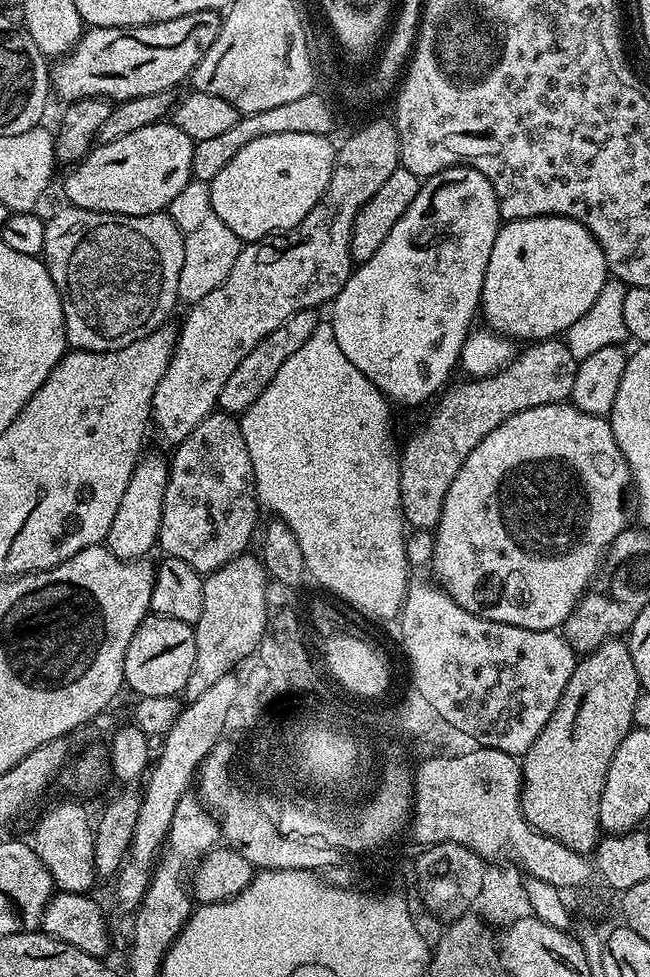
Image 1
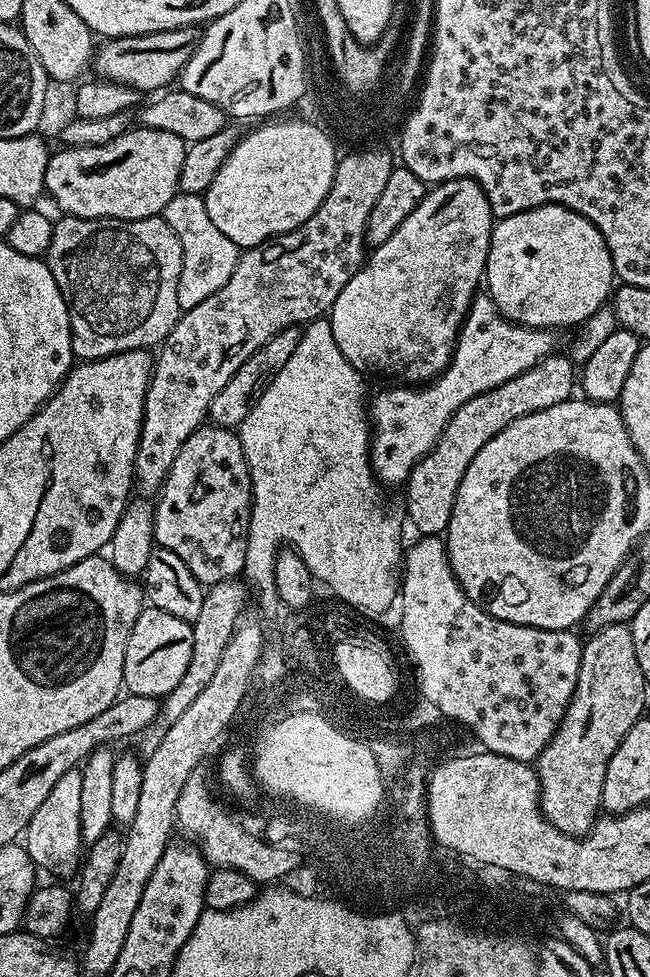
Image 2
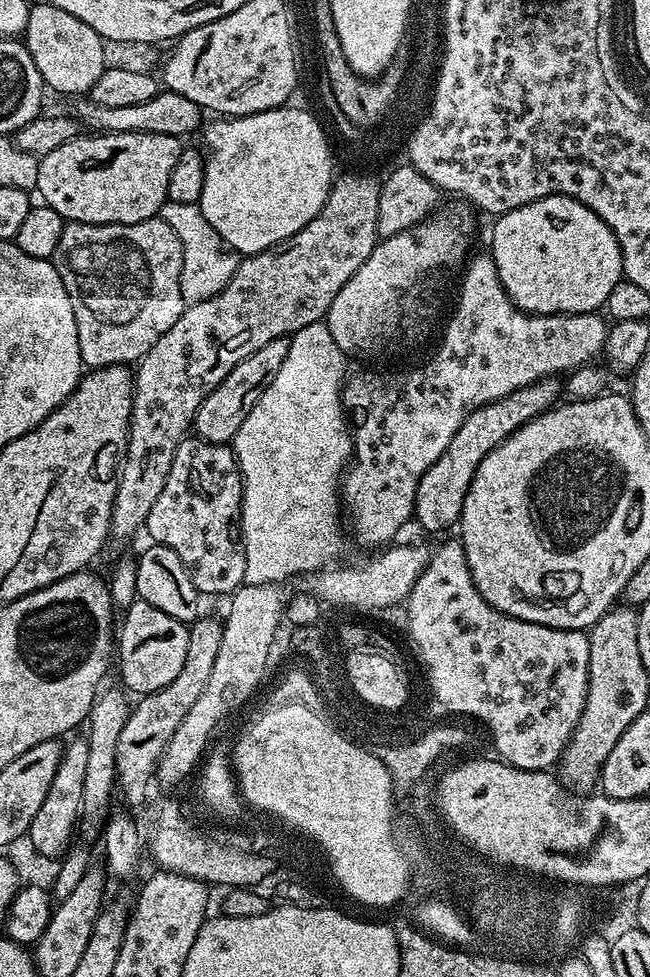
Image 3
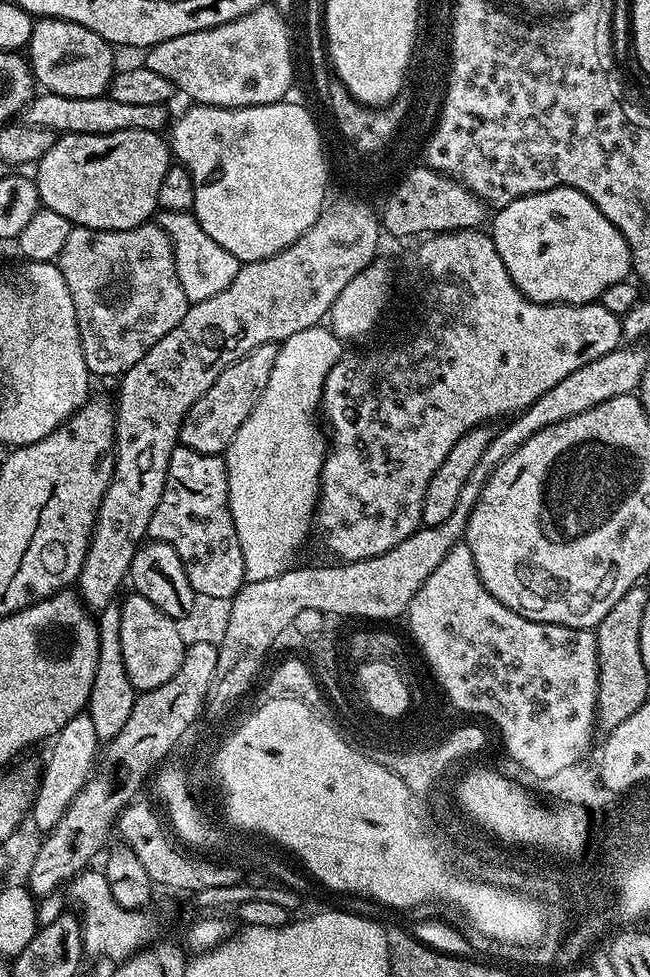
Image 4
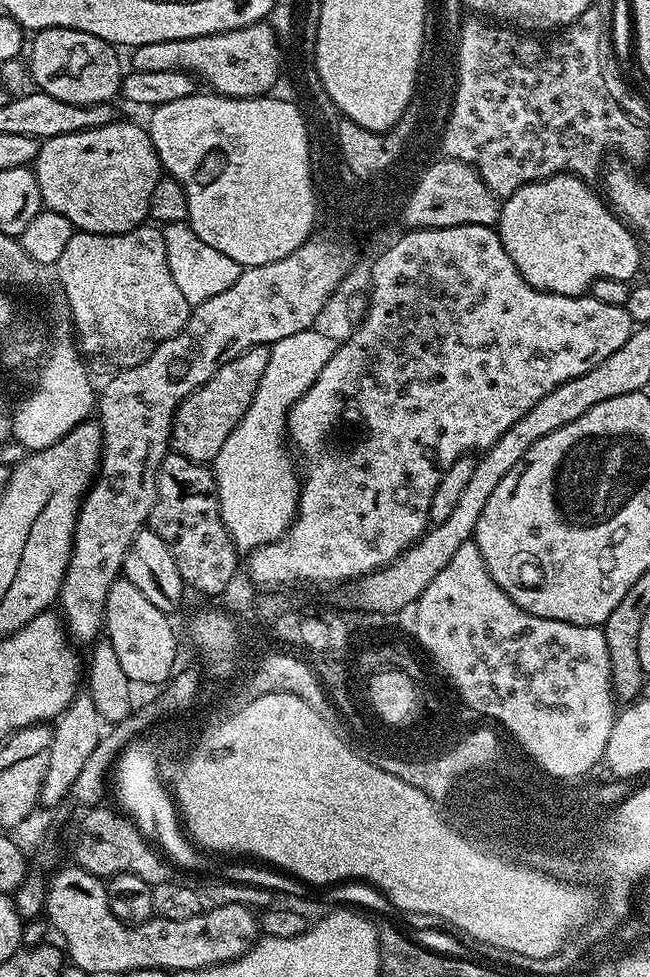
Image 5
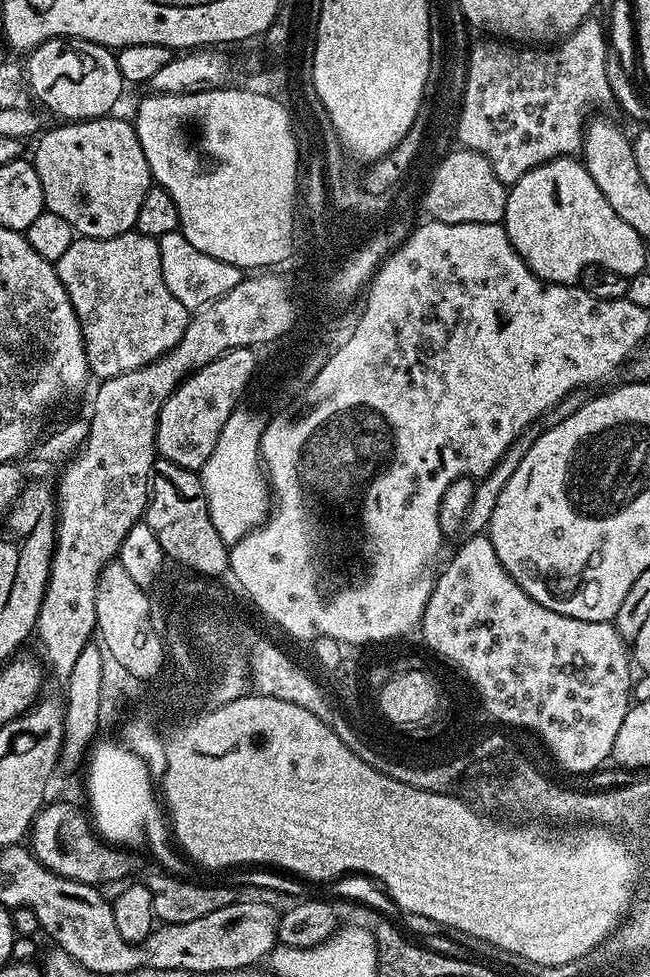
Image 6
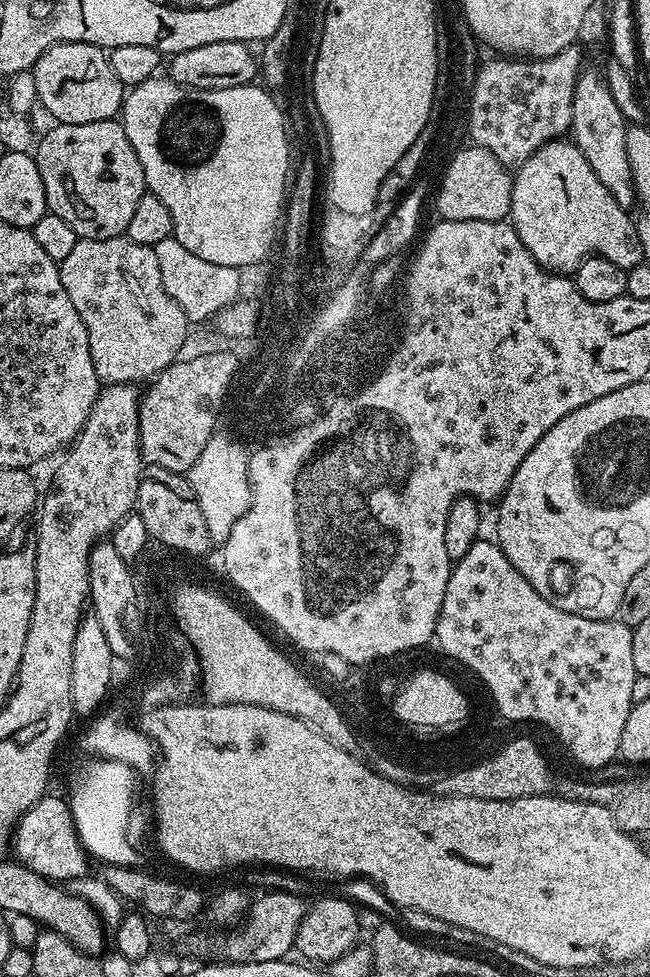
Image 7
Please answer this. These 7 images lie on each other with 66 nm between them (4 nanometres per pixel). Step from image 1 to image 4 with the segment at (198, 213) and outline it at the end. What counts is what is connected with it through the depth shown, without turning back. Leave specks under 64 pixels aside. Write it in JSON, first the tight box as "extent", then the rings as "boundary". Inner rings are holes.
{"extent":[158,211,241,304],"boundary":[[[161,211],[158,216],[161,230],[170,238],[174,250],[174,262],[178,270],[178,282],[182,282],[182,290],[192,304],[202,302],[206,298],[214,298],[214,294],[222,294],[230,282],[238,274],[241,261],[230,254],[230,250],[222,250],[206,230],[196,221],[192,212]]]}

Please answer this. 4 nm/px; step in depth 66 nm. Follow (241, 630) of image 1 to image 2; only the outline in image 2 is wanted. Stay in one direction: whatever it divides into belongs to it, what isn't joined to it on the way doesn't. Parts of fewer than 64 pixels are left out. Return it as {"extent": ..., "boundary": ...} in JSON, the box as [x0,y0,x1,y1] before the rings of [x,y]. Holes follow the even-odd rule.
{"extent":[159,579,245,725],"boundary":[[[239,579],[223,580],[205,591],[202,611],[198,613],[196,620],[191,621],[194,650],[190,650],[190,666],[186,666],[182,682],[178,682],[178,686],[174,686],[174,690],[170,690],[170,694],[163,697],[160,706],[159,719],[164,720],[165,725],[182,718],[182,713],[194,703],[194,698],[198,698],[198,694],[206,690],[210,678],[214,678],[214,670],[218,670],[218,662],[222,662],[222,650],[226,650],[237,624],[241,623],[244,601],[245,585]]]}

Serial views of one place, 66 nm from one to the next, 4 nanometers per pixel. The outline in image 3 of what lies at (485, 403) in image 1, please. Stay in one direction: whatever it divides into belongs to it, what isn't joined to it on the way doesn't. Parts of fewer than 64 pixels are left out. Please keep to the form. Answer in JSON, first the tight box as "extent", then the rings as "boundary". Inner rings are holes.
{"extent":[414,376,562,532],"boundary":[[[547,376],[530,386],[522,386],[522,390],[514,390],[514,394],[506,394],[506,398],[498,398],[478,410],[474,410],[458,426],[458,434],[450,438],[450,446],[422,474],[418,482],[418,492],[414,498],[414,520],[428,532],[444,532],[447,528],[455,529],[460,522],[462,506],[466,502],[466,490],[470,490],[470,482],[486,454],[494,450],[510,434],[517,432],[522,425],[530,422],[543,412],[555,407],[562,396],[562,380],[560,376]]]}

